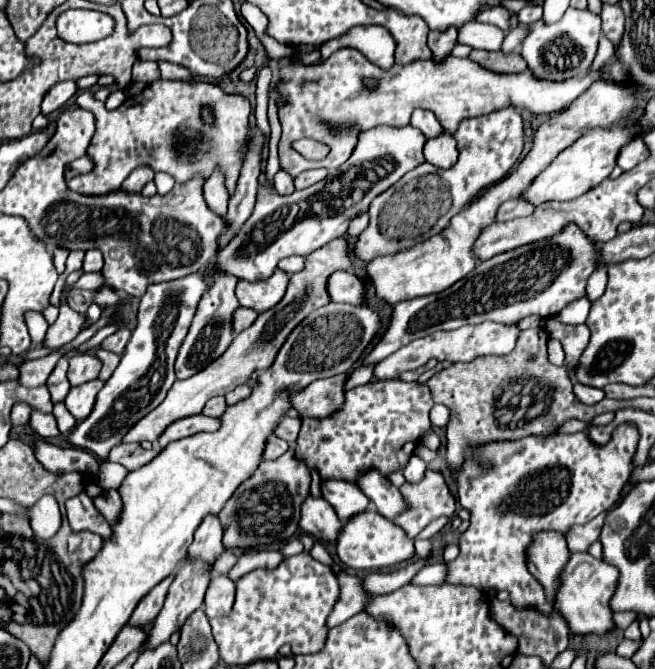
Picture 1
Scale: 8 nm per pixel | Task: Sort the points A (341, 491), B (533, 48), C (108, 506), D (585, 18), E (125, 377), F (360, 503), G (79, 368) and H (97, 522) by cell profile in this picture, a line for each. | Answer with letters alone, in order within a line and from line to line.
A F
B D
C
E
G
H

